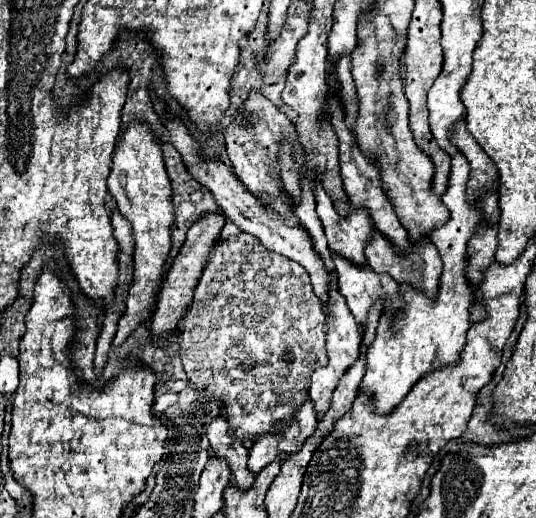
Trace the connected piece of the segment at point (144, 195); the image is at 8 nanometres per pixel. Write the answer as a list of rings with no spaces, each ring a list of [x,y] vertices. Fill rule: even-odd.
[[[132,121],[116,145],[112,171],[108,175],[108,191],[118,203],[124,219],[130,221],[134,231],[134,279],[126,297],[126,311],[118,321],[118,331],[114,337],[114,345],[120,345],[142,321],[148,321],[154,303],[156,289],[162,279],[162,265],[170,251],[170,227],[174,223],[174,209],[170,203],[170,179],[164,169],[164,159],[158,143],[154,141],[152,131],[144,123]]]

